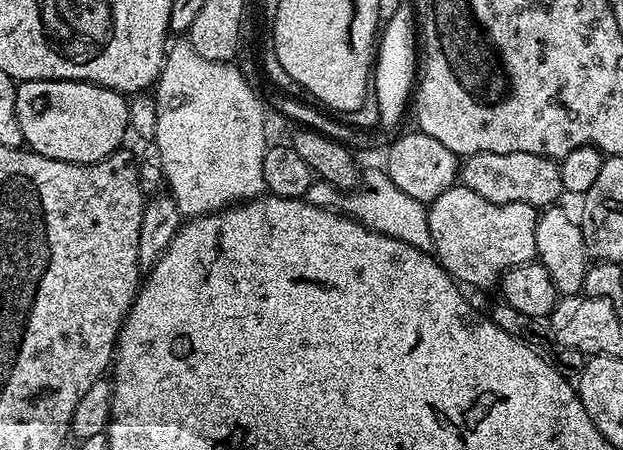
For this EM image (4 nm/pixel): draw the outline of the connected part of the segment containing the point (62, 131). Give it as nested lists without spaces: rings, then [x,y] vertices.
[[[38,80],[37,82],[21,82],[16,87],[16,111],[18,112],[18,124],[22,128],[24,146],[29,150],[33,150],[36,154],[46,156],[50,160],[62,160],[79,166],[93,166],[95,162],[108,158],[115,150],[121,149],[125,145],[124,133],[127,135],[130,130],[128,108],[129,99],[125,95],[105,86],[96,86],[93,82],[47,82],[46,80]]]

